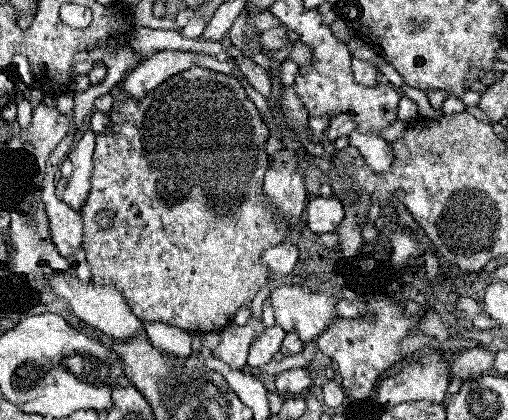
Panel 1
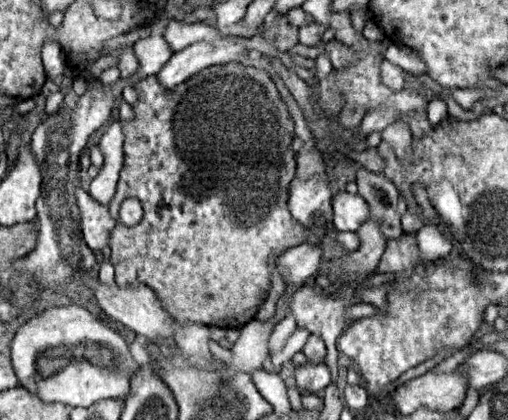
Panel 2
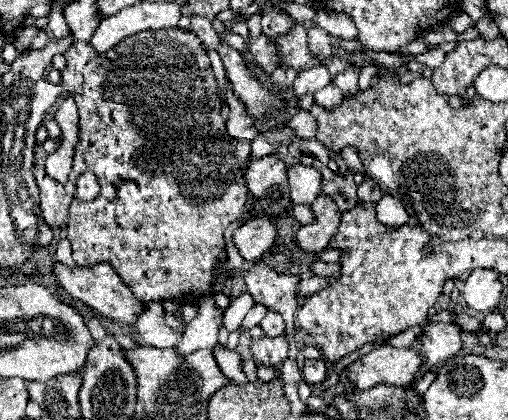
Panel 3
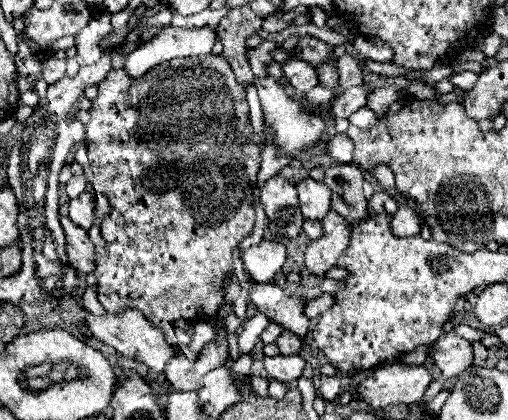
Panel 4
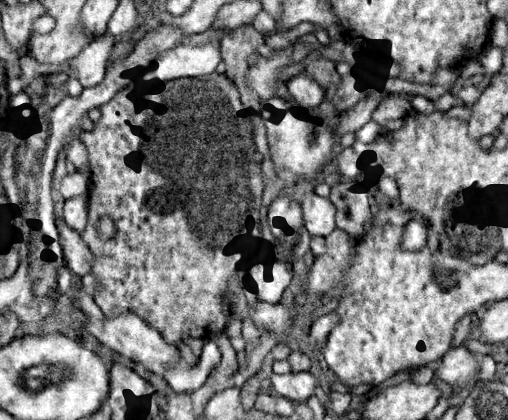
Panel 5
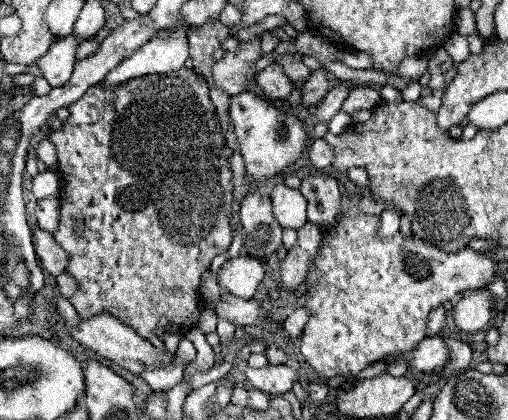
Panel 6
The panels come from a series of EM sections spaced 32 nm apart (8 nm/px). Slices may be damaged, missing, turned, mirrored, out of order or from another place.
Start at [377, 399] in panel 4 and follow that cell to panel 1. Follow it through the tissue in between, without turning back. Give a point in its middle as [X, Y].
[428, 377]

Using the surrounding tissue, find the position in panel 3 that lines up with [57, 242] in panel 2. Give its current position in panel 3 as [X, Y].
[13, 218]

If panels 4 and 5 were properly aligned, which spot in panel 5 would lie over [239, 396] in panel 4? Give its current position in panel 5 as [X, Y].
[249, 415]

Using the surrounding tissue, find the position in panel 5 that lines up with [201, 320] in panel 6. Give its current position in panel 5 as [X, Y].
[226, 325]

